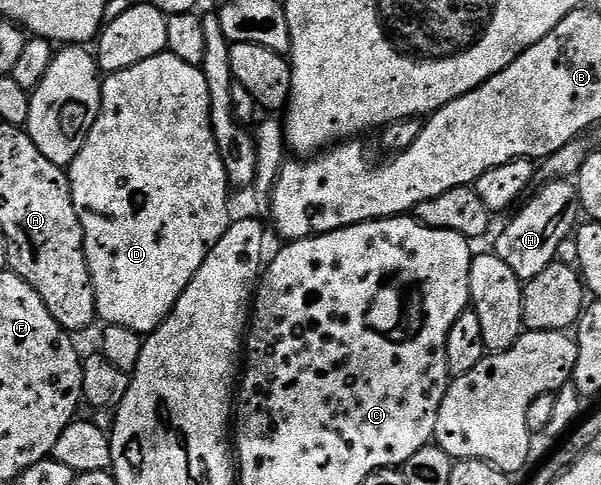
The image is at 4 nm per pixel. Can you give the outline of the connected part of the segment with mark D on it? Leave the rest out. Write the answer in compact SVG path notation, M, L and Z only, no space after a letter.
M164 50L156 57L148 57L148 61L140 61L140 65L132 65L132 69L120 69L109 72L102 79L102 104L100 113L76 157L70 162L68 168L70 177L70 192L72 201L76 205L76 213L80 217L82 236L86 260L90 270L90 280L94 286L96 309L98 319L106 325L124 325L124 329L132 329L140 336L147 336L159 327L172 313L176 301L188 289L192 277L204 265L210 250L224 237L230 228L232 214L230 215L230 178L226 176L224 161L220 157L220 149L216 145L216 137L210 120L210 94L208 81L204 77L201 67L188 65L188 61L180 61L170 50Z

